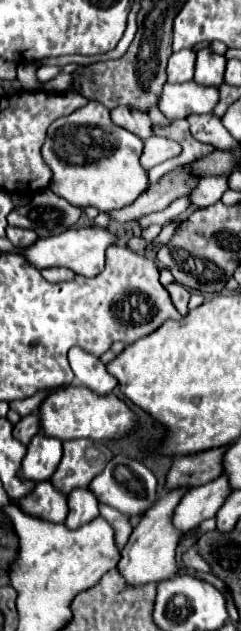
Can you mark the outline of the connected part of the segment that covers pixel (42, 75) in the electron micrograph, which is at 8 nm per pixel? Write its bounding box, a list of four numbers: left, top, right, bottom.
[36,66,61,83]

